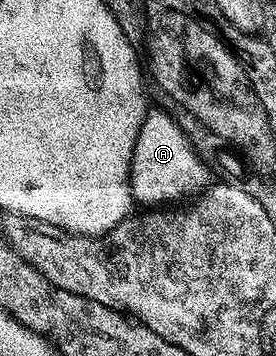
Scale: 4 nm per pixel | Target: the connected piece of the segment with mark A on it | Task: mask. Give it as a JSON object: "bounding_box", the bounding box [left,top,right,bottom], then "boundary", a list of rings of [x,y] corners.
{"bounding_box":[129,111,210,206],"boundary":[[[146,111],[129,167],[129,186],[133,190],[134,201],[141,206],[165,206],[170,202],[184,201],[181,200],[184,196],[192,197],[210,183],[209,175],[210,169],[198,156],[172,115],[168,111]]]}

